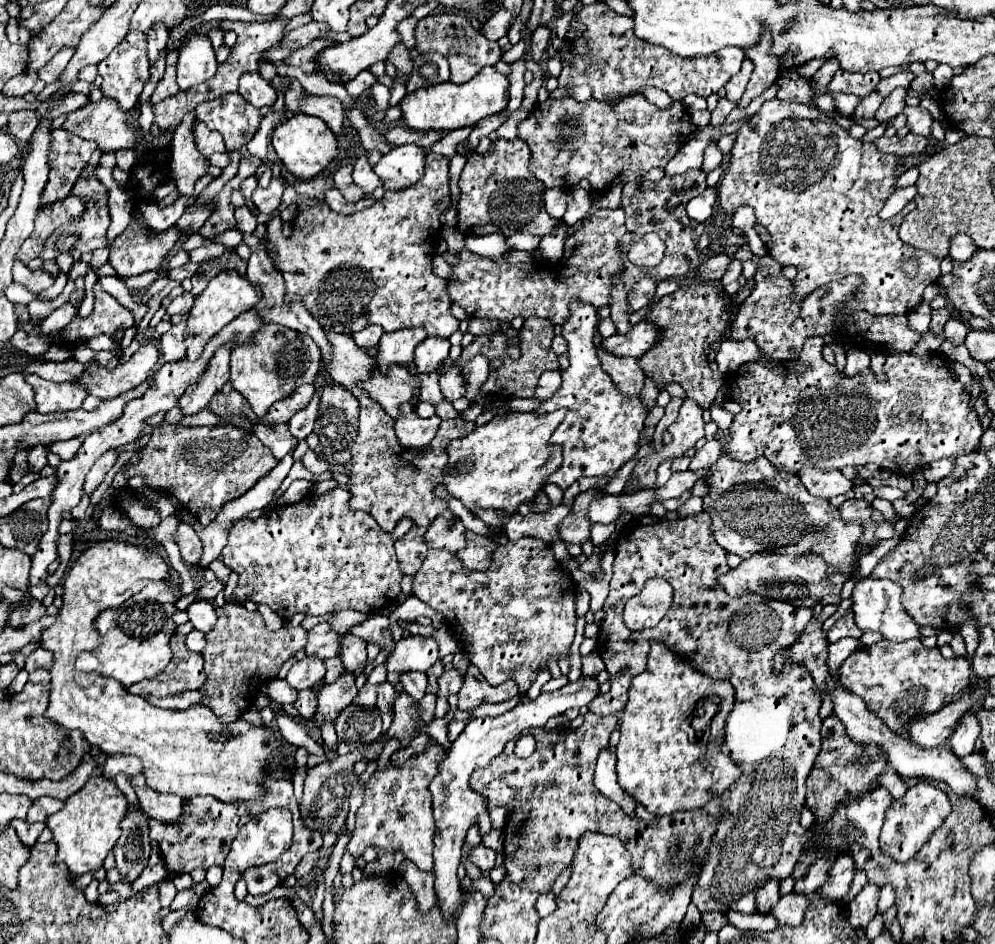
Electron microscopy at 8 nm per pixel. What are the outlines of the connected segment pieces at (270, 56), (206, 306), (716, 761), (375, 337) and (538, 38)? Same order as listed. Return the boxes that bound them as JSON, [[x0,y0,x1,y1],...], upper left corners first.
[[263,21,329,61],[185,271,261,361],[617,641,741,815],[353,325,383,347],[531,25,553,61]]

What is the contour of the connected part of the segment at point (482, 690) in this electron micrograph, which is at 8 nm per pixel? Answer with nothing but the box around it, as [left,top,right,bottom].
[457,667,519,711]

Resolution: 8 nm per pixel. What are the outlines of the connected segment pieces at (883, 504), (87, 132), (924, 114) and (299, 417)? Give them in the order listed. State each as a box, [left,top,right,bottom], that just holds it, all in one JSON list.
[[871,499,897,521],[61,97,145,151],[903,107,931,137],[288,390,321,439]]

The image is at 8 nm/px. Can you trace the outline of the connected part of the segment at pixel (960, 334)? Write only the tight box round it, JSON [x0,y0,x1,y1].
[943,317,969,345]

